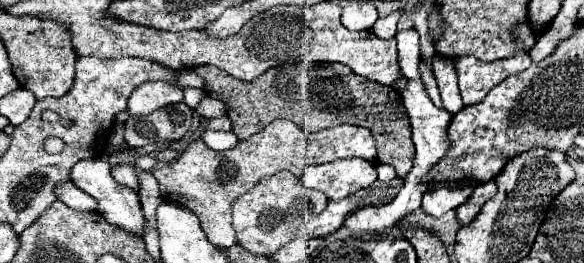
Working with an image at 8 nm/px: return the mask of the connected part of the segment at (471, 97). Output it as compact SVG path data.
M526 24L516 26L514 32L516 32L516 38L522 44L522 48L510 58L494 60L494 62L482 62L482 60L470 58L470 56L456 58L454 66L456 66L456 72L458 72L460 96L462 96L462 102L466 106L480 102L492 86L496 86L498 82L502 82L504 78L508 78L512 74L518 74L518 72L526 70L532 64L532 60L528 56L530 48L536 42L532 38L532 32L528 30Z

